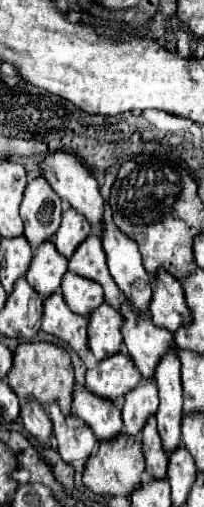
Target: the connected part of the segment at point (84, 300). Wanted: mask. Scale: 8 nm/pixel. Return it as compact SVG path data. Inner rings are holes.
M66 272L62 278L62 294L72 312L80 316L88 316L96 306L104 302L104 290L98 282L86 280L74 272Z

